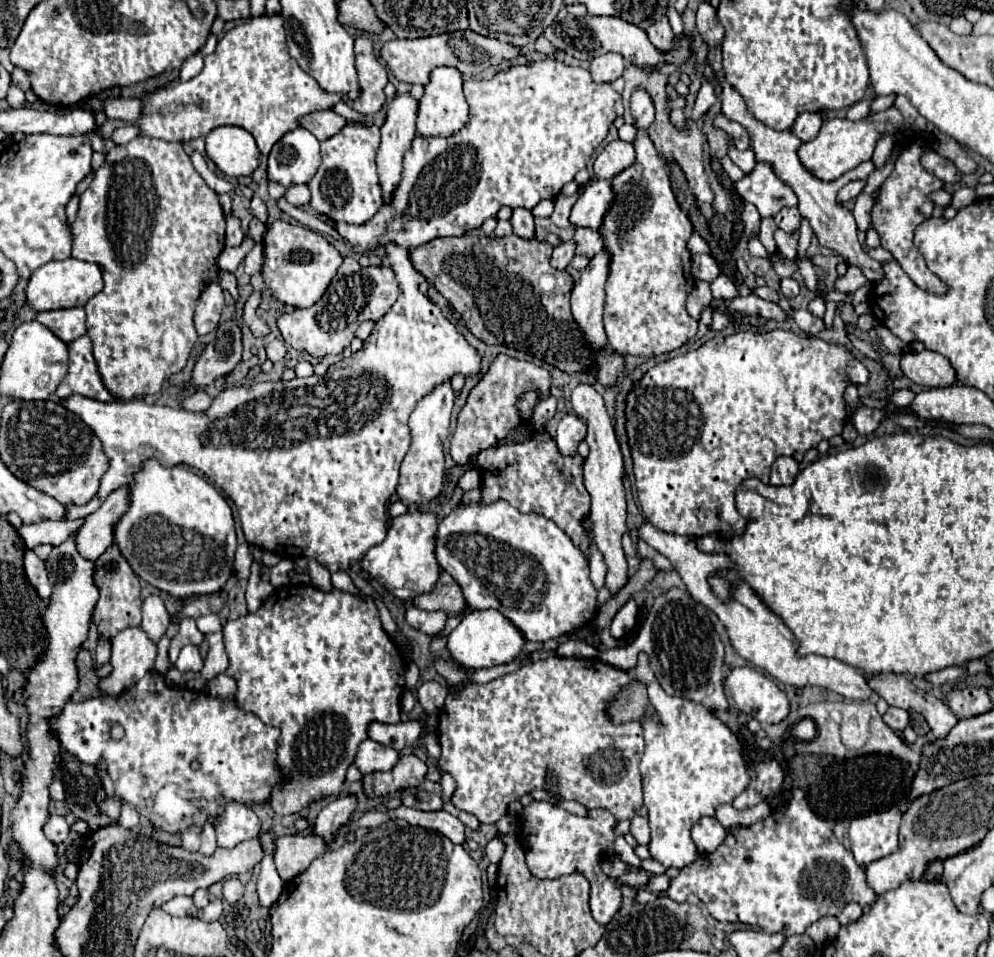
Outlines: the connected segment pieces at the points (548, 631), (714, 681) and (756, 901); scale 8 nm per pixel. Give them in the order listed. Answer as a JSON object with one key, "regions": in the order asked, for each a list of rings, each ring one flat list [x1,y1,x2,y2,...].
{"regions":[[[507,501,455,507,437,527,435,559,461,587,467,603,463,615,475,609,497,609,523,631,527,641,543,643,567,635,589,625,597,615,597,591,589,581,589,565,583,553,553,521,535,513,519,513]],[[669,589,655,597,651,611,639,631,639,637,625,649,595,649,587,641,567,641,561,645,561,657,597,657,617,669,629,671,637,665,639,653,649,657,651,671,657,683,669,695,685,697,705,705,709,711,729,711,731,705,725,697,723,681,723,643,715,633,709,615,701,603,697,603,687,591,683,589]],[[795,789,791,801,783,811,775,811,767,819,749,827,727,829,725,841,713,853,697,859,689,867,683,867,679,877,671,881,666,894,673,901,685,901,689,893,695,893,717,921,757,925,765,933,783,933,785,937,805,933,805,929,813,921,825,915,839,915,841,909,851,901,859,903,861,907,873,905,873,901,877,901,877,895,873,893,873,889,869,889,865,871,855,863,853,853,835,839,834,825,834,821,819,819,809,809,803,791]]]}

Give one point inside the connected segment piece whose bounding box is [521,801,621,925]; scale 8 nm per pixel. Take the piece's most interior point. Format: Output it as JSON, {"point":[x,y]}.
{"point":[558,843]}

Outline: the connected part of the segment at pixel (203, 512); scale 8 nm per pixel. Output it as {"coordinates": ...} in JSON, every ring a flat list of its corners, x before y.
{"coordinates":[[149,459,131,483,131,505,115,527,115,543,141,579,183,599,225,587,233,575,237,533,233,511,213,485,183,465,161,467]]}

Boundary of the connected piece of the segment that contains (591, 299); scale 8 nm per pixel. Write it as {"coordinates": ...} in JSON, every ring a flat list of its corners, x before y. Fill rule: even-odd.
{"coordinates":[[597,253,589,265,581,271,571,291,571,313,577,321,587,347,591,351,603,351,607,345,603,329,603,301,605,301,605,277,609,275,609,255]]}

